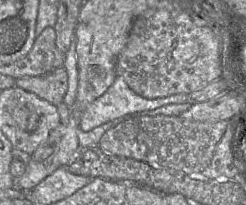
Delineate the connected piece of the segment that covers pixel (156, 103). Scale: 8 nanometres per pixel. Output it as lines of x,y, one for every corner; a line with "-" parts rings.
117,76
107,91
87,106
81,115
79,129
89,132
118,118
170,104
186,103
186,99
187,94
146,99
132,91
121,76

